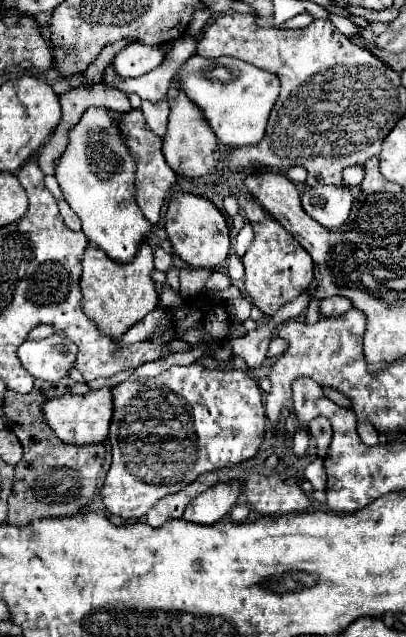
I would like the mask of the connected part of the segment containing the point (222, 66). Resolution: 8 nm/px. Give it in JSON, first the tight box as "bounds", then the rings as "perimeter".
{"bounds":[172,55,280,147],"perimeter":[[[192,55],[174,73],[172,83],[200,107],[206,123],[210,125],[218,141],[228,147],[254,145],[258,143],[258,139],[262,139],[268,115],[280,93],[276,75],[234,57],[220,57],[212,61],[200,55]]]}

